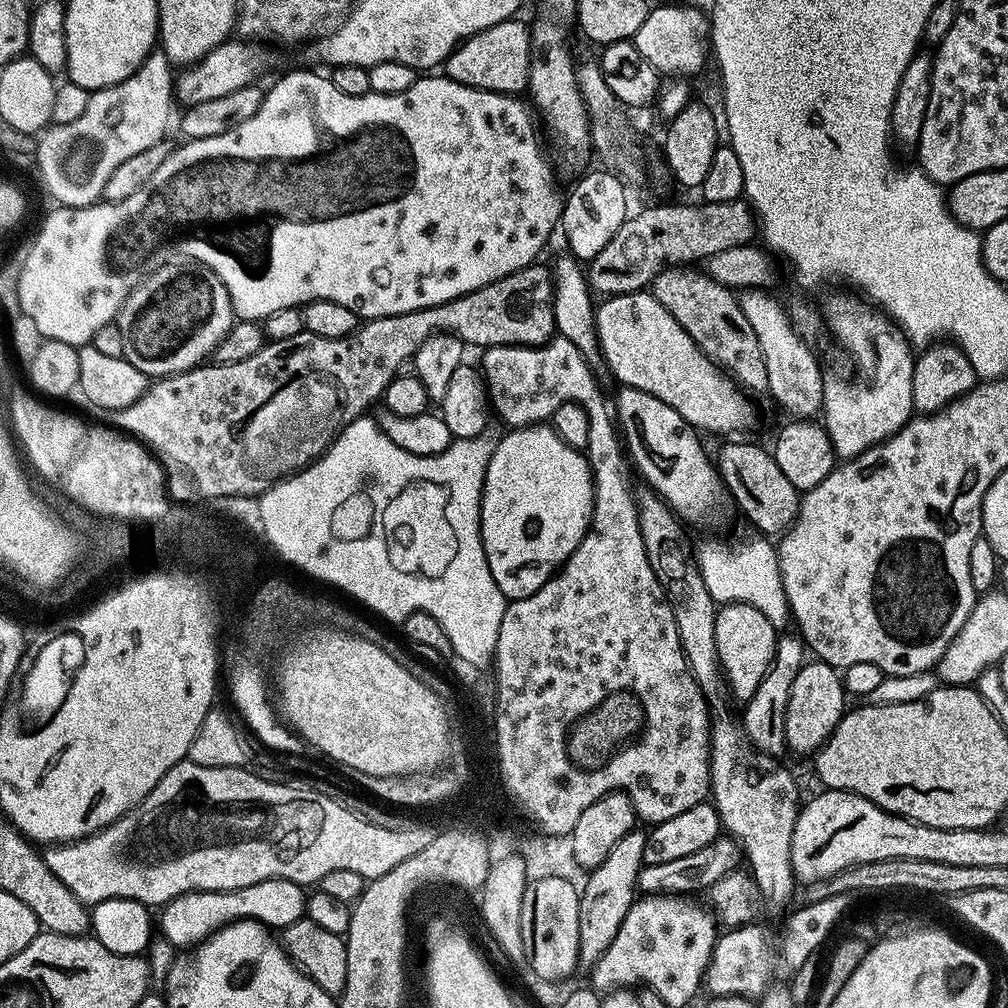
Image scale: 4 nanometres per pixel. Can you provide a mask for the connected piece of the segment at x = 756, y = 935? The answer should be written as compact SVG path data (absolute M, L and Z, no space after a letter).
M759 923L746 924L742 928L725 931L719 937L708 959L706 988L712 996L747 996L759 998L773 983L772 948L768 936Z

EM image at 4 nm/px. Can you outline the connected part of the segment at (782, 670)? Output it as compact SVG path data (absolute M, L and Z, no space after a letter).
M781 635L776 642L776 653L772 659L772 665L764 676L762 682L758 682L758 690L743 705L744 720L742 719L742 731L747 743L753 749L756 748L764 756L780 756L786 752L786 702L790 702L790 686L794 686L794 677L798 670L806 662L806 645L799 635Z

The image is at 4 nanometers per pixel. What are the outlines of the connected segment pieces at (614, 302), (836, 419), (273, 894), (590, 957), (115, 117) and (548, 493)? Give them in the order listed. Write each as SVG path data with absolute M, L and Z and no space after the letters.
M651 291L610 296L603 303L596 308L596 333L600 339L604 363L608 365L609 373L621 380L619 383L623 387L646 390L646 394L662 398L666 406L674 406L674 410L678 410L678 414L682 414L686 422L690 422L693 428L704 434L744 434L747 428L755 426L756 408L752 405L753 397L697 346L694 338L690 338L690 334L686 334L686 330L682 330L682 326L674 322L674 314L670 314L670 310L666 310L666 306L662 306L662 302L658 302Z
M832 296L822 307L823 323L832 331L833 338L840 343L841 350L852 359L856 367L856 377L829 375L824 381L822 423L841 461L853 460L867 448L889 440L914 415L913 347L907 336L883 311L860 300Z
M270 879L226 892L197 890L180 895L163 905L160 918L158 916L158 928L161 935L176 948L193 947L236 920L257 920L265 927L282 930L303 919L305 899L303 887L287 879Z
M633 830L606 854L606 862L587 873L588 881L580 892L580 909L578 910L578 934L580 935L580 963L584 970L592 969L602 958L602 954L614 942L614 934L618 934L618 926L622 926L622 918L630 910L637 899L636 879L639 870L645 865L643 850L646 848L648 832Z
M153 50L139 70L130 74L130 78L109 88L95 89L89 95L86 110L74 122L66 122L65 125L53 123L39 133L34 161L36 160L36 168L40 171L40 180L44 183L45 190L56 199L57 205L65 208L86 208L97 203L104 195L104 187L110 181L110 176L122 162L165 139L164 131L168 128L172 108L174 109L174 65L163 50Z
M547 423L530 424L526 428L513 428L501 435L488 463L484 479L484 493L480 499L480 537L486 554L486 562L490 566L490 574L494 574L494 582L498 582L498 590L502 590L505 601L526 598L530 594L534 594L551 576L556 575L560 565L568 561L570 554L574 554L578 542L582 542L582 538L588 533L588 523L592 521L593 502L592 468L588 465L587 455L581 449L572 448L566 442L562 442L559 434Z

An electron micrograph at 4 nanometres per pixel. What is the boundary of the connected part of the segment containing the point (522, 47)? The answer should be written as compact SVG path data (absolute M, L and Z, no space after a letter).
M520 18L503 20L456 45L442 65L443 75L454 82L487 92L520 94L528 85L528 71L532 64L530 28Z

